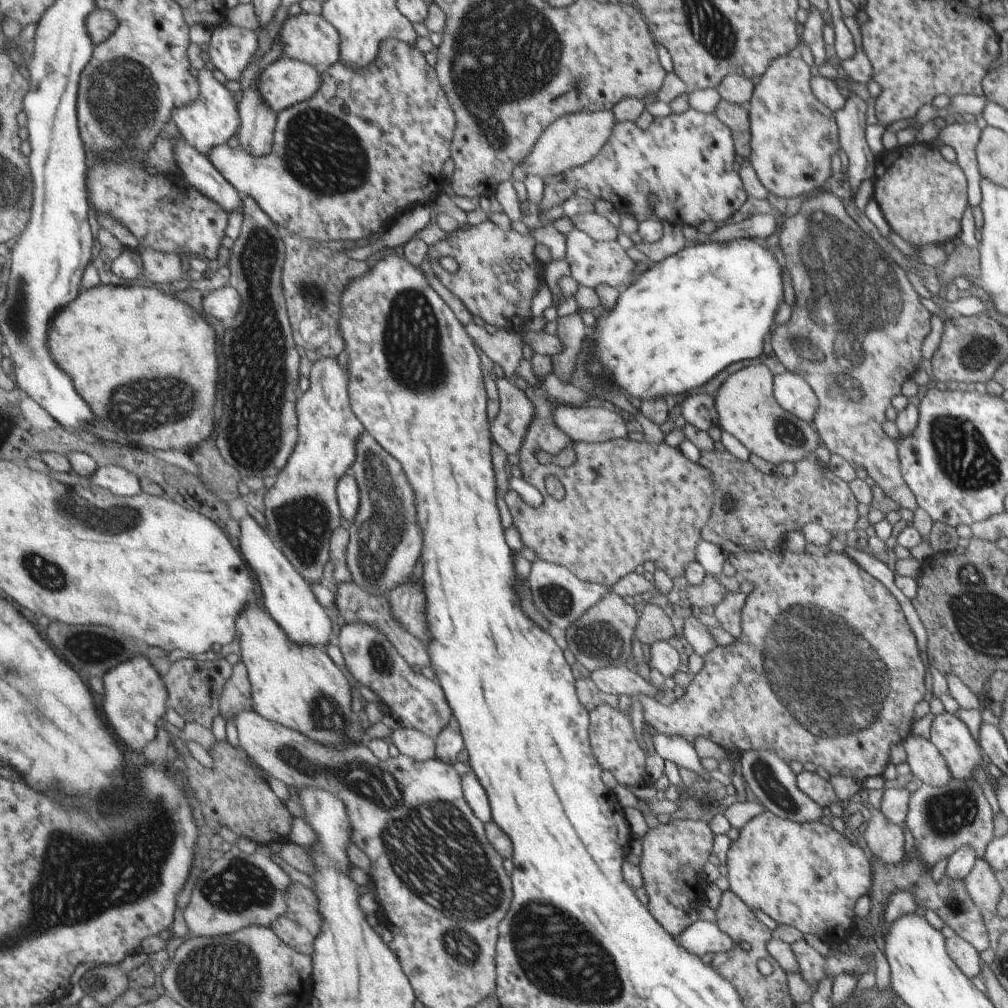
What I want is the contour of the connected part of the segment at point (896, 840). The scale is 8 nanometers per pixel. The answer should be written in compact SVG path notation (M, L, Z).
M869 806L870 817L867 830L862 834L865 844L875 859L889 866L900 865L903 860L903 839L902 827L890 823L881 811Z

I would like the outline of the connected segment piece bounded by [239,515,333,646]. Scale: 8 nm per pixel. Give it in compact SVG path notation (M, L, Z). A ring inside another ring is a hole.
M247 515L239 521L240 551L250 567L255 571L261 588L261 600L270 615L287 631L297 644L324 646L330 641L333 624L327 610L319 604L308 580L299 574L298 569L278 547L269 530L263 528L253 516Z

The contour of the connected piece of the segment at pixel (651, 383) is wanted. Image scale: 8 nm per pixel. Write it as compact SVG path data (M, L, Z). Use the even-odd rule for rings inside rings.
M737 239L726 243L703 242L694 246L684 246L675 254L652 264L646 271L639 274L634 281L631 281L629 285L620 289L614 306L608 311L605 310L596 318L593 328L588 329L586 334L590 344L587 350L588 357L585 361L585 372L591 378L595 378L595 382L609 384L611 388L621 392L627 399L634 396L640 401L650 401L656 397L663 399L664 396L687 394L689 390L709 382L709 378L713 378L717 372L721 372L729 364L739 362L739 360L757 358L761 354L761 348L763 348L765 342L763 336L771 328L771 320L773 320L773 314L775 314L779 302L781 302L781 270L779 270L777 262L773 260L773 256L768 252L768 249L764 249L757 240Z

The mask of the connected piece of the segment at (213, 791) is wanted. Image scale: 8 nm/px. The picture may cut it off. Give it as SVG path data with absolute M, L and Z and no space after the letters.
M227 739L218 740L208 751L212 758L213 766L206 768L195 758L193 760L183 760L187 764L187 778L191 780L191 788L195 788L195 799L199 800L199 812L202 812L203 824L207 825L207 832L223 832L223 828L232 830L237 835L243 835L257 844L267 845L271 842L290 842L290 834L294 826L294 817L285 802L271 790L267 775L262 772L255 772L257 765L249 756L249 753L240 746L229 744Z

